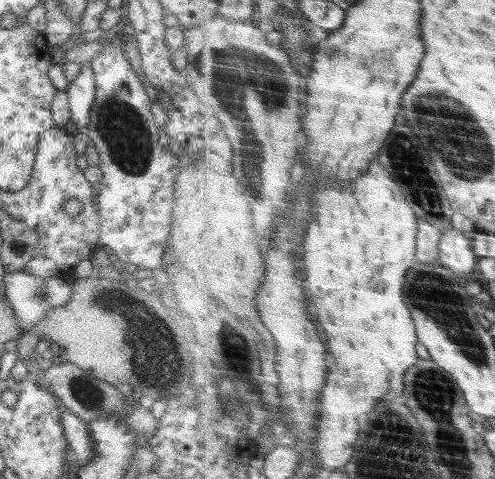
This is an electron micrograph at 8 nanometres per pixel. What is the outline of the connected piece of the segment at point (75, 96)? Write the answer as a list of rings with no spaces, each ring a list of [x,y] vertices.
[[[86,63],[66,89],[72,113],[72,129],[88,127],[92,117],[91,103],[96,100],[95,77],[91,66]]]

